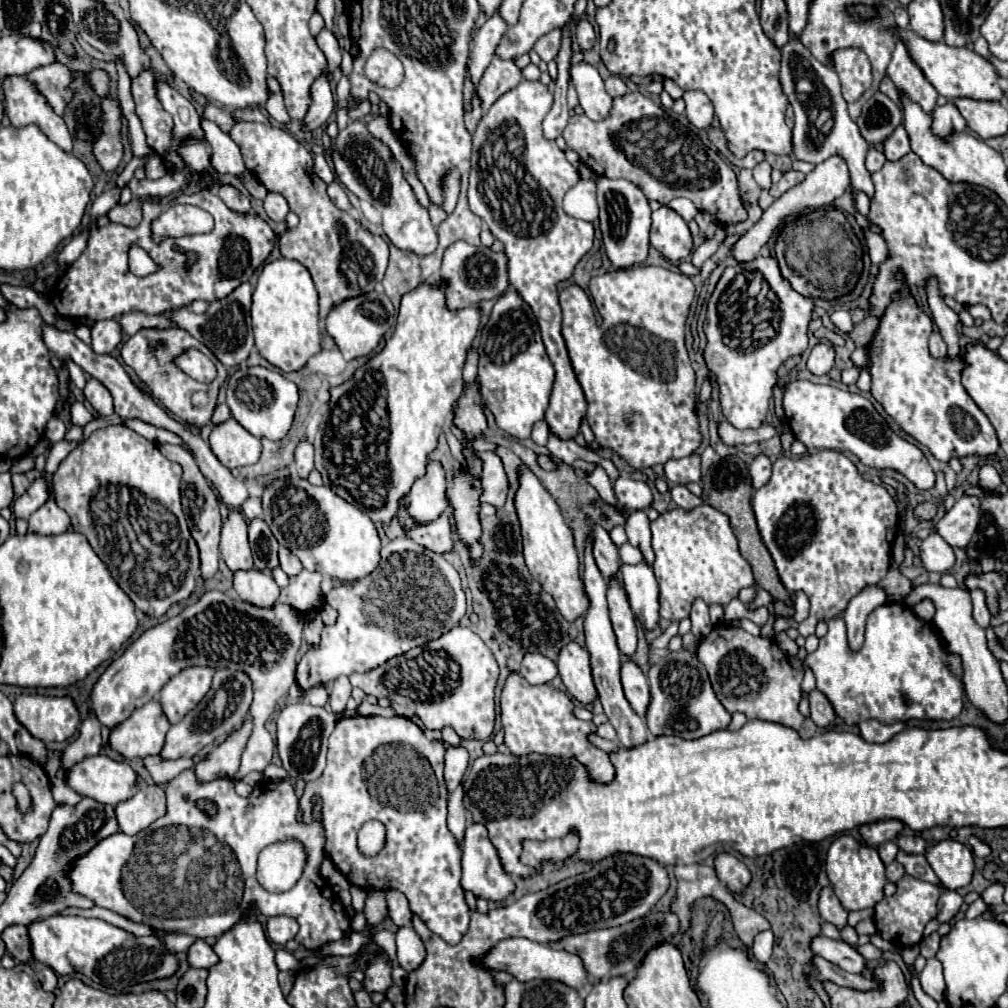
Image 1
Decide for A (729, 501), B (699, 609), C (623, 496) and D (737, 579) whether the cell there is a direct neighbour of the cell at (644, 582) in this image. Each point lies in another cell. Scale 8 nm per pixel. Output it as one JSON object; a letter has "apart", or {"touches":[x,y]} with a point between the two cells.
{"A":"apart","B":"apart","C":"apart","D":{"touches":[658,591]}}

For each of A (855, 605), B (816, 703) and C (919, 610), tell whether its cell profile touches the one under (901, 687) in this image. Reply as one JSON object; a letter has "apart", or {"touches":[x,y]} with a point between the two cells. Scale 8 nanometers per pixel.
{"A":{"touches":[864,629]},"B":{"touches":[829,700]},"C":{"touches":[917,616]}}

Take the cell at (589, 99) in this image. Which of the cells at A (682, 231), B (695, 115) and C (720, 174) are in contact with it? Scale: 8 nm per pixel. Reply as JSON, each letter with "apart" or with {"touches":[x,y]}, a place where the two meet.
{"A":"apart","B":"apart","C":{"touches":[602,118]}}

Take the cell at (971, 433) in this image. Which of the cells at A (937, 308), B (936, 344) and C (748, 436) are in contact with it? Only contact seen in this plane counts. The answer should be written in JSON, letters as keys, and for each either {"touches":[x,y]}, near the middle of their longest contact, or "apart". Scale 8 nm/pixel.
{"A":{"touches":[952,358]},"B":{"touches":[929,351]},"C":"apart"}

